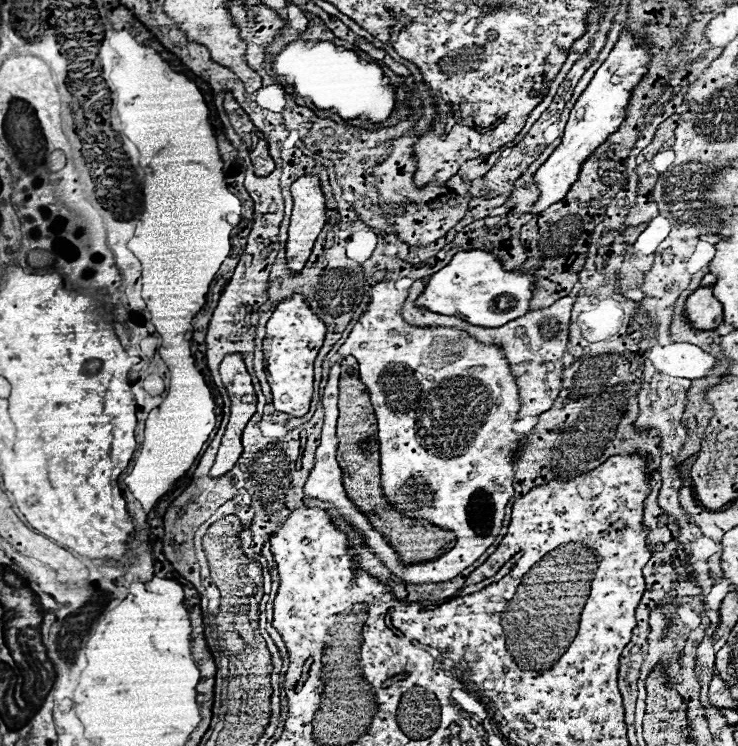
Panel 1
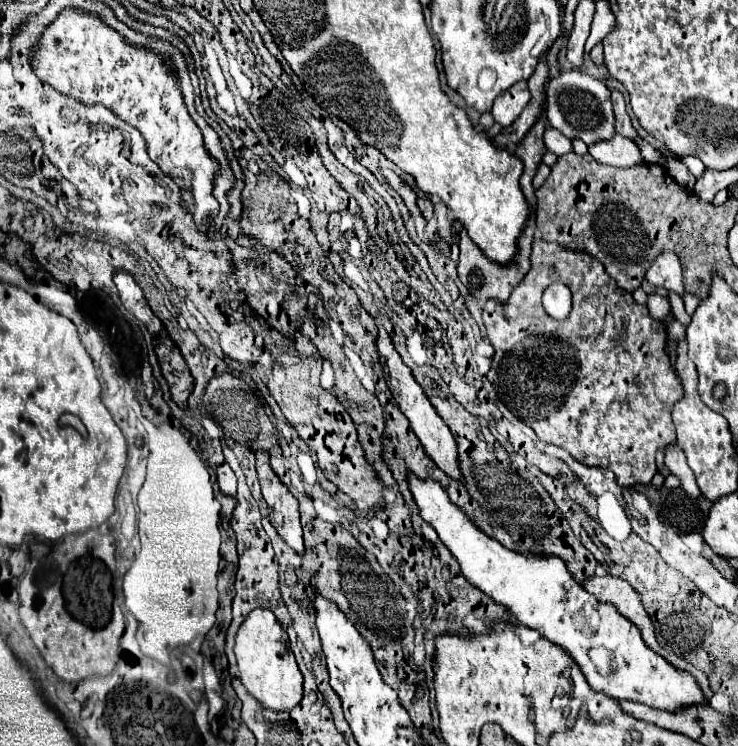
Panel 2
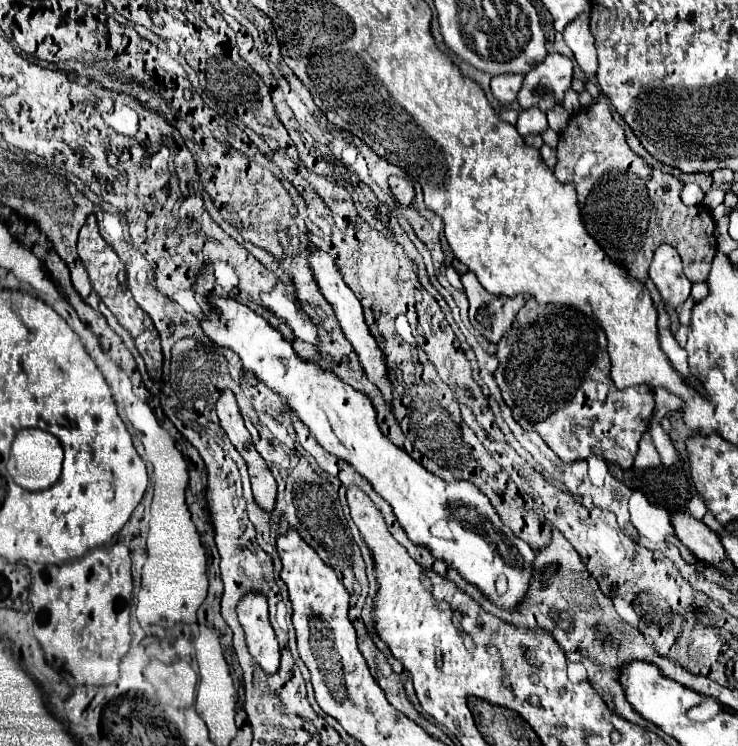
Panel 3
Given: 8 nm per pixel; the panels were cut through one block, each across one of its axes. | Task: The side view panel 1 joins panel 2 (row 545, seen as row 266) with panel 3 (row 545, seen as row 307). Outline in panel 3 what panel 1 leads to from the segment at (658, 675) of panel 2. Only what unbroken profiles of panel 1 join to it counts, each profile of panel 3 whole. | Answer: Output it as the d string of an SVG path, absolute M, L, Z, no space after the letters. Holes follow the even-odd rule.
M212 296L212 306L214 310L208 316L202 316L204 332L216 344L234 350L244 368L254 372L282 398L286 412L296 414L324 450L348 462L372 484L372 488L392 506L394 516L412 542L428 546L436 558L454 566L466 582L476 586L490 602L496 602L496 606L516 610L520 602L524 602L530 580L536 574L534 552L504 526L490 500L472 486L472 482L458 480L448 484L394 446L380 432L370 398L364 398L362 392L354 390L332 372L324 372L318 364L302 362L292 344L254 310L232 298L218 296ZM500 576L506 576L508 580L506 594L498 594L496 582Z

